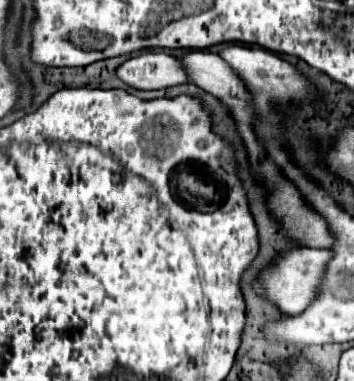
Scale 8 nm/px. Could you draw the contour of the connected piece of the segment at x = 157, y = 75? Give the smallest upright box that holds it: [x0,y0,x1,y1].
[116,53,186,89]

